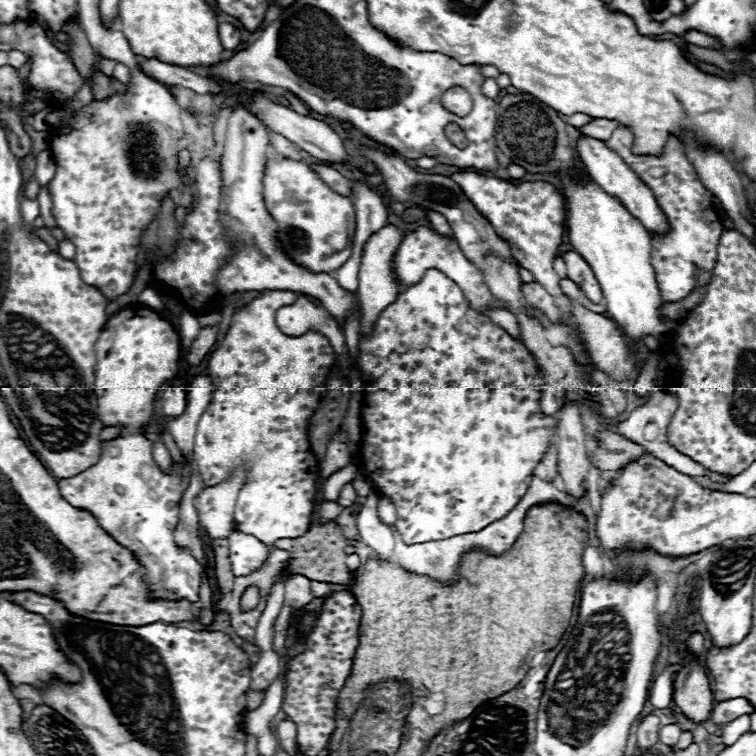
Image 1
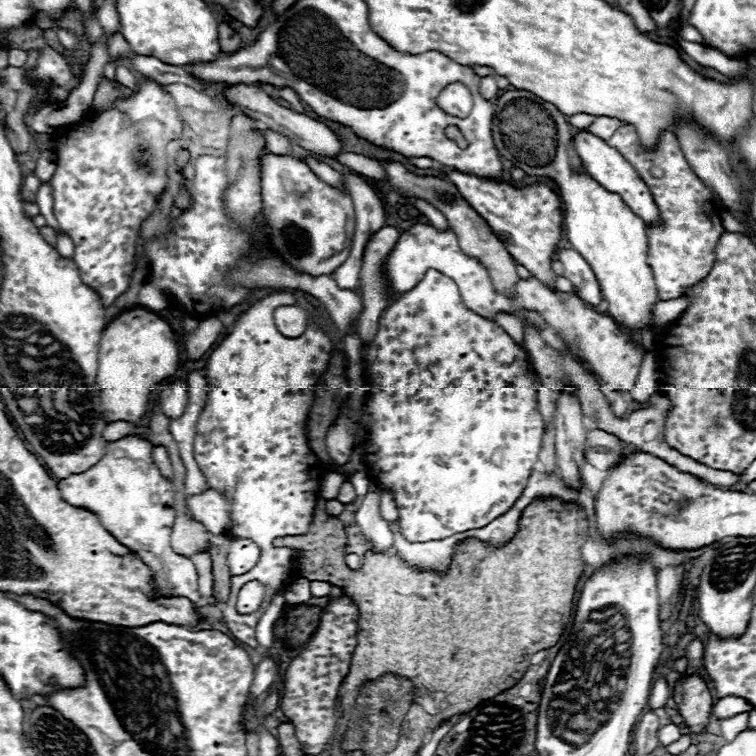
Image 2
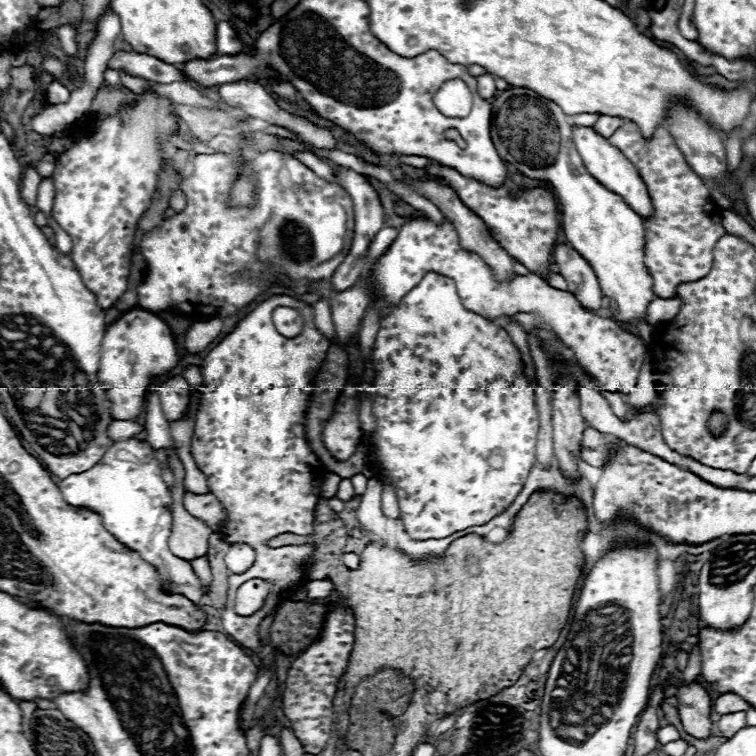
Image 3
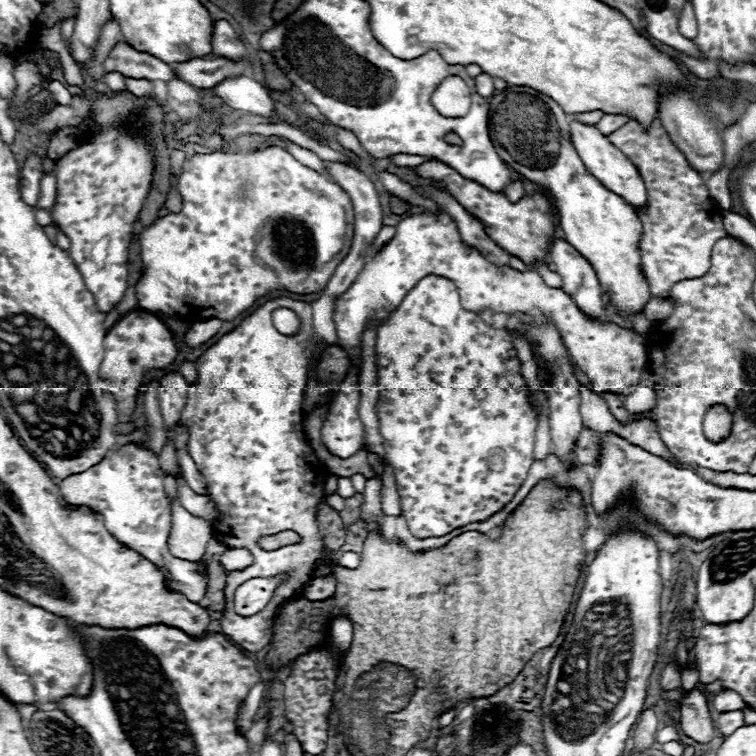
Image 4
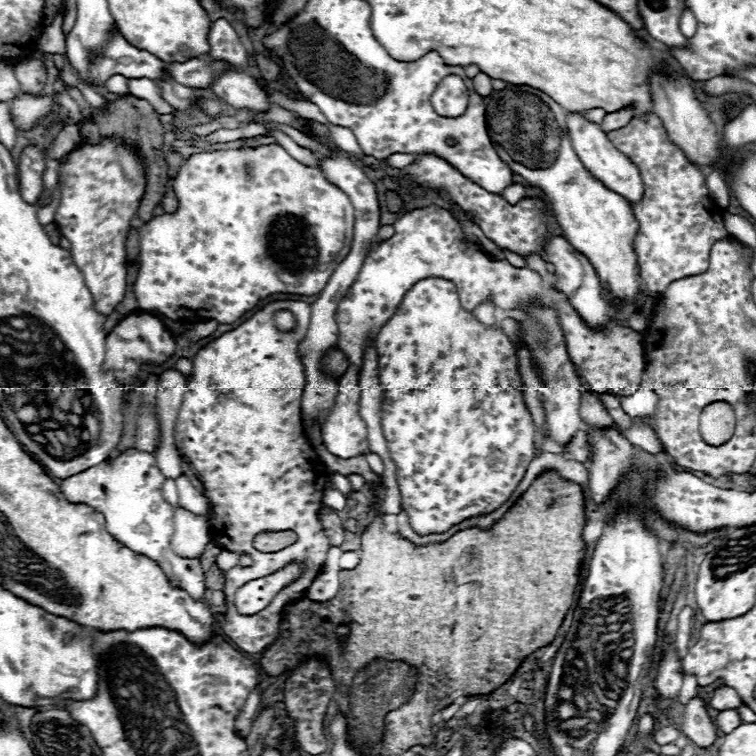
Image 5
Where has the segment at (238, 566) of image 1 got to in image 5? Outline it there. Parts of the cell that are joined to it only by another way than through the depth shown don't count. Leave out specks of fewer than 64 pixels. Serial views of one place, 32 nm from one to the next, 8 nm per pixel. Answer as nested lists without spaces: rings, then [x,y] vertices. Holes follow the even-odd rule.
[[[226,550],[216,556],[216,566],[218,566],[222,572],[230,570],[230,568],[236,566],[236,564],[248,566],[248,564],[252,564],[252,558],[248,558],[248,556],[242,556],[242,558],[240,558],[238,554],[232,554],[232,552],[226,552]]]

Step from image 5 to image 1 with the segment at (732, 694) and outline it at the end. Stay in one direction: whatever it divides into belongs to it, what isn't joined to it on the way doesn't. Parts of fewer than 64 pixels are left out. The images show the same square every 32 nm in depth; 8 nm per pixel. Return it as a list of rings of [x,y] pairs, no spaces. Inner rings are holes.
[[[728,698],[728,700],[722,700],[722,702],[716,702],[714,704],[714,710],[712,710],[712,720],[716,724],[722,724],[722,722],[728,722],[728,720],[734,720],[742,714],[752,714],[754,712],[754,706],[744,700],[744,698]]]

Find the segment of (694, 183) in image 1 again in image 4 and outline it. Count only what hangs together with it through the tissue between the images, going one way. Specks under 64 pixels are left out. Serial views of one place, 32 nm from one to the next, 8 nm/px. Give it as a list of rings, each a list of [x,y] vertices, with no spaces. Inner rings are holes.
[[[658,118],[648,130],[644,130],[640,122],[630,120],[620,130],[608,134],[608,140],[630,158],[646,184],[646,208],[636,210],[642,222],[642,236],[638,242],[640,264],[650,294],[666,298],[674,282],[698,278],[708,272],[714,242],[728,236],[722,224],[722,210],[712,198],[708,200],[702,174],[688,164]]]

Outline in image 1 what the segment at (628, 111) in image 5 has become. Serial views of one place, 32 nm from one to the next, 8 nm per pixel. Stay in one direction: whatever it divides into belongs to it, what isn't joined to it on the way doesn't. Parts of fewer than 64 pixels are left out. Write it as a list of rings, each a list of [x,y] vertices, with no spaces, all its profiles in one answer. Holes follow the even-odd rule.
[[[596,118],[596,120],[592,120],[590,124],[586,124],[586,126],[578,128],[578,130],[582,134],[588,134],[588,136],[594,136],[594,138],[600,138],[600,140],[608,140],[618,126],[620,126],[620,122],[616,122],[616,120]]]

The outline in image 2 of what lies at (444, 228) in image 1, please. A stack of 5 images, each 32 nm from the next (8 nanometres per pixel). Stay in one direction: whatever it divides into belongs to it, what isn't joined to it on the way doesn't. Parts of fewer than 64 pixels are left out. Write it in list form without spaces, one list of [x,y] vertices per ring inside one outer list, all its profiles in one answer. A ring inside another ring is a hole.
[[[410,198],[408,202],[412,202],[414,208],[418,208],[418,210],[420,210],[420,212],[422,212],[422,214],[424,214],[424,216],[426,216],[426,218],[436,226],[436,228],[440,228],[440,230],[446,228],[446,224],[448,224],[446,218],[444,218],[442,212],[436,210],[432,204],[428,204],[426,200],[420,200],[420,198],[418,198],[418,200],[416,200],[416,198]]]

